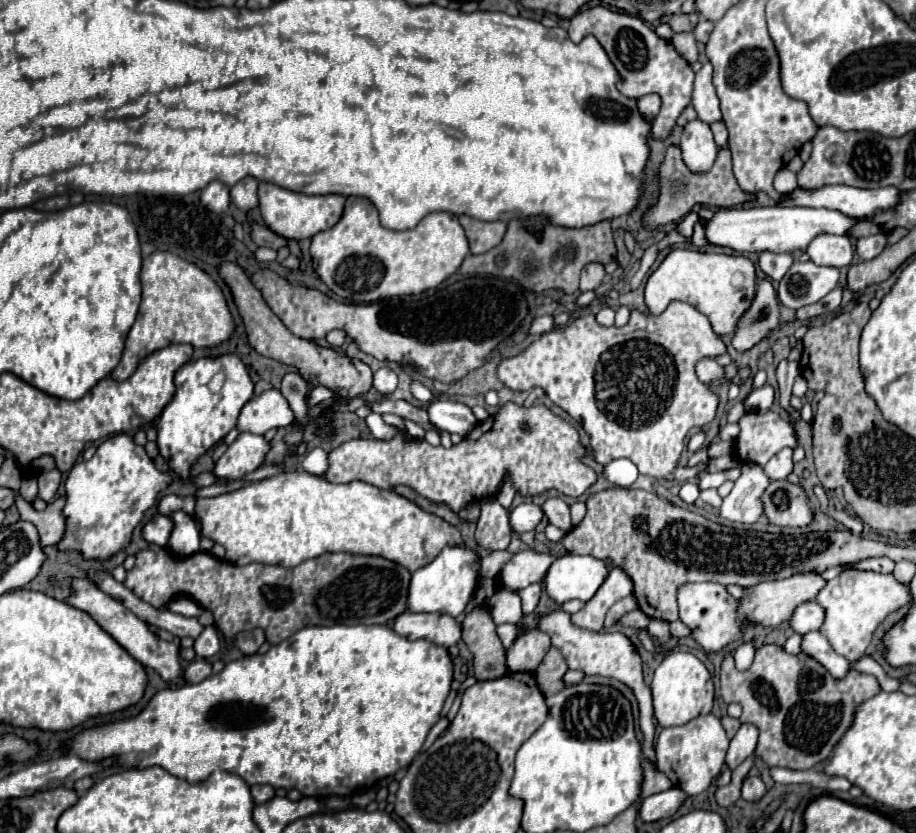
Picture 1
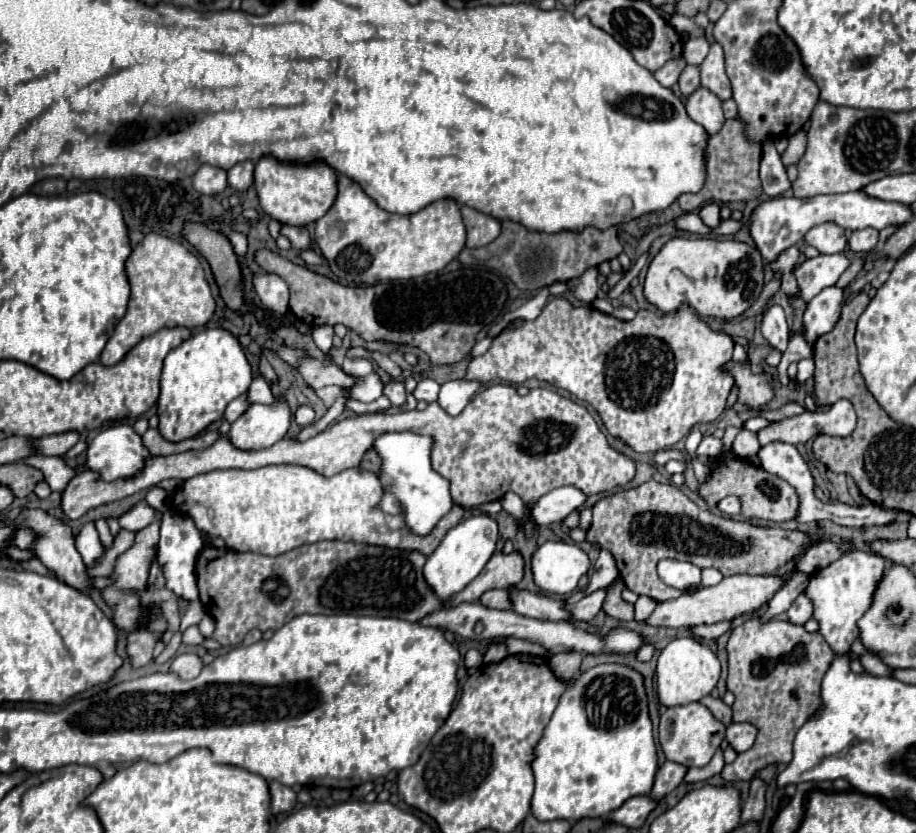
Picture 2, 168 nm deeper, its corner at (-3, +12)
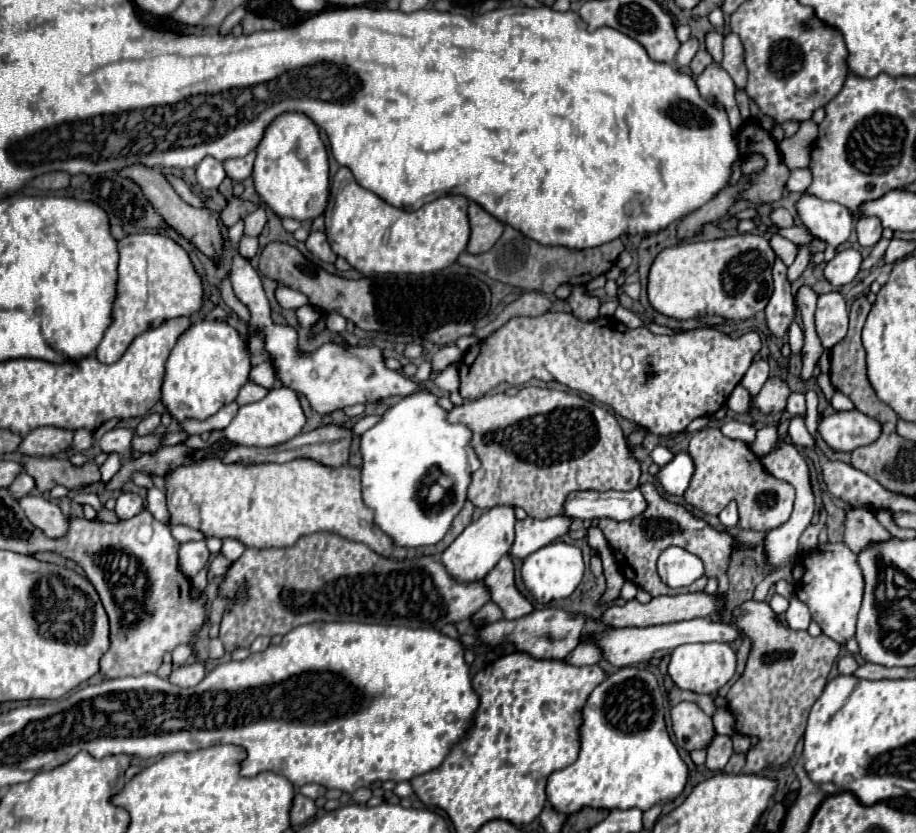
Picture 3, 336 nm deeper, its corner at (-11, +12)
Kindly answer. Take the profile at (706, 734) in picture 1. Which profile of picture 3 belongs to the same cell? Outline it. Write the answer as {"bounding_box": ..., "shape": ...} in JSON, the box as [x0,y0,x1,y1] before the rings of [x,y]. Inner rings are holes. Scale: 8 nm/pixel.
{"bounding_box":[671,701,717,753],"shape":[[[683,701],[675,705],[671,709],[671,723],[677,745],[689,753],[695,749],[707,749],[717,735],[713,719],[705,715],[695,703]]]}

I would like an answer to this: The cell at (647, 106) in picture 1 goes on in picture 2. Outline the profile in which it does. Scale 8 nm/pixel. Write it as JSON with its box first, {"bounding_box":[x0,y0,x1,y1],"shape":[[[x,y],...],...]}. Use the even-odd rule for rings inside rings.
{"bounding_box":[655,55,687,87],"shape":[[[683,55],[677,57],[677,59],[671,59],[671,61],[667,61],[659,71],[655,71],[655,79],[657,79],[663,87],[673,87],[673,85],[677,83],[679,73],[683,71],[685,65],[687,65],[687,63],[685,63]]]}

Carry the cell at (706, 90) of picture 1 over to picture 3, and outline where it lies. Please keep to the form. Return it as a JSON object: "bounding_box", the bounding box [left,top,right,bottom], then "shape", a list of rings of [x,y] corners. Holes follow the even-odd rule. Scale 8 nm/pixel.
{"bounding_box":[719,33,747,89],"shape":[[[729,33],[723,41],[723,59],[721,59],[719,67],[731,75],[737,89],[745,87],[747,69],[743,63],[743,47],[741,47],[741,41],[735,33]]]}

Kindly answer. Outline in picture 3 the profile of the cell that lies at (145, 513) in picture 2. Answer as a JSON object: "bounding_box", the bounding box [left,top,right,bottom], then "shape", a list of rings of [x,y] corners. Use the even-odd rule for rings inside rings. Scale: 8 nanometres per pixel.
{"bounding_box":[115,493,143,521],"shape":[[[123,493],[119,499],[117,499],[117,507],[115,507],[115,513],[117,517],[123,521],[123,519],[131,519],[135,515],[139,515],[143,511],[143,499],[137,495],[137,493]]]}

